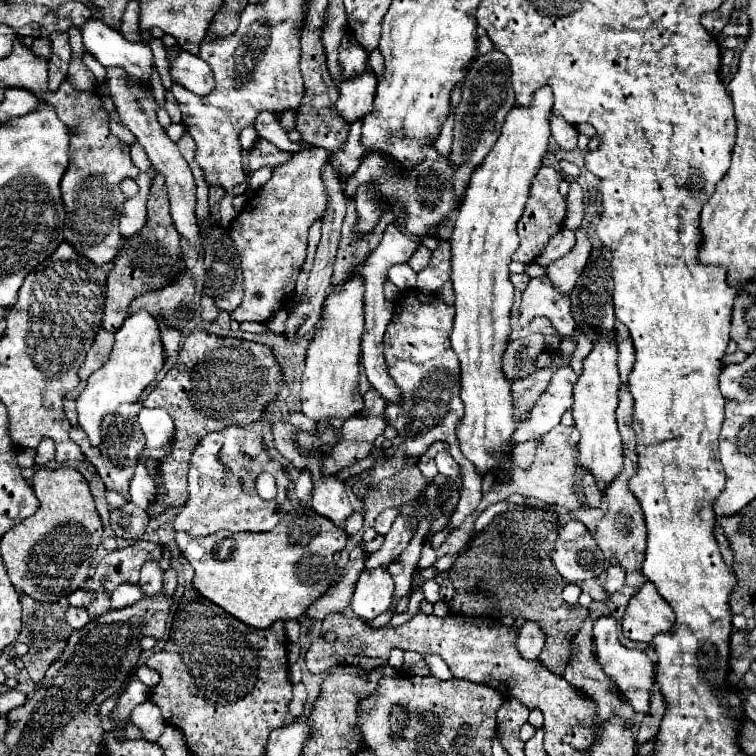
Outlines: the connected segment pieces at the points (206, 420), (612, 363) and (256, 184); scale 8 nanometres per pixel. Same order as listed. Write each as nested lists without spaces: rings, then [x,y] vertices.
[[[194,329],[186,337],[178,355],[178,363],[142,401],[144,407],[166,409],[174,419],[176,429],[172,439],[172,461],[170,457],[166,457],[158,465],[158,475],[164,481],[166,497],[150,503],[150,519],[158,517],[170,507],[182,507],[186,503],[188,461],[200,437],[228,425],[254,423],[264,413],[264,409],[274,403],[276,389],[280,387],[282,377],[282,367],[276,361],[272,349],[266,345],[230,337],[216,337],[202,329]]]
[[[594,343],[592,353],[584,361],[584,373],[580,375],[578,383],[574,385],[574,405],[572,417],[574,425],[580,431],[578,443],[578,463],[590,475],[594,475],[600,489],[606,489],[620,473],[622,473],[622,439],[616,427],[616,407],[618,407],[618,389],[620,389],[620,375],[616,367],[618,359],[618,343]]]
[[[260,167],[260,169],[250,177],[250,189],[252,189],[252,191],[260,189],[260,187],[270,179],[270,175],[272,175],[272,167]]]

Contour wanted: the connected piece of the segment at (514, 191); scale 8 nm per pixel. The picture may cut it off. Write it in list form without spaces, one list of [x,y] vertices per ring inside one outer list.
[[[542,87],[532,99],[530,107],[514,107],[510,115],[506,117],[502,125],[502,133],[498,137],[498,143],[494,149],[486,155],[484,163],[474,171],[468,189],[464,193],[464,201],[456,213],[454,231],[450,237],[452,247],[452,285],[456,293],[456,317],[454,317],[454,329],[450,333],[452,349],[456,351],[462,367],[462,387],[460,387],[460,399],[464,403],[464,415],[460,423],[456,425],[456,437],[460,441],[460,449],[468,461],[476,465],[476,471],[480,475],[494,475],[496,481],[506,483],[510,479],[510,473],[506,469],[506,463],[512,457],[512,433],[516,431],[516,419],[514,419],[514,399],[510,391],[510,381],[506,379],[502,371],[502,355],[506,351],[506,345],[510,341],[510,309],[514,303],[514,287],[508,279],[508,265],[512,261],[512,253],[518,249],[518,233],[516,223],[520,215],[524,213],[524,203],[528,199],[530,183],[542,165],[542,159],[548,151],[548,139],[550,139],[550,123],[548,115],[552,109],[552,93],[550,89]]]

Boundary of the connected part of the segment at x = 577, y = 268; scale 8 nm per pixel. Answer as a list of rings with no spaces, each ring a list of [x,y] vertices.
[[[578,229],[576,237],[578,239],[576,239],[576,245],[572,247],[572,251],[568,255],[564,255],[562,259],[554,261],[546,269],[546,273],[552,279],[554,287],[564,295],[568,295],[570,289],[574,289],[576,279],[580,277],[580,273],[582,273],[582,269],[584,269],[584,265],[590,257],[590,251],[592,251],[592,243],[590,243],[584,229]]]

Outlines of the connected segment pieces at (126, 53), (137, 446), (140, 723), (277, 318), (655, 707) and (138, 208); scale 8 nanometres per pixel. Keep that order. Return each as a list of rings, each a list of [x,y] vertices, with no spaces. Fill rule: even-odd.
[[[94,17],[88,19],[80,31],[86,51],[100,65],[122,67],[134,81],[142,85],[150,83],[152,51],[148,43],[130,43],[116,29]]]
[[[128,403],[128,405],[124,405],[124,413],[120,411],[120,415],[112,415],[112,423],[102,423],[102,443],[98,447],[90,445],[84,429],[80,429],[80,427],[70,429],[70,439],[74,439],[82,447],[86,459],[96,467],[104,485],[108,489],[116,489],[120,493],[128,493],[128,487],[130,487],[130,481],[134,475],[134,467],[136,467],[136,457],[140,455],[140,451],[146,445],[146,437],[138,423],[140,409],[142,409],[140,403]]]
[[[140,703],[132,715],[130,715],[130,721],[142,731],[142,739],[144,741],[150,741],[150,743],[156,743],[160,739],[160,735],[164,733],[166,729],[166,721],[162,719],[160,715],[160,709],[152,703]]]
[[[278,311],[278,313],[266,323],[268,329],[274,331],[274,333],[284,333],[284,321],[286,321],[286,317],[288,317],[288,311]]]
[[[660,691],[658,693],[652,693],[652,697],[650,697],[650,709],[648,709],[646,717],[642,719],[642,723],[638,727],[638,739],[636,739],[638,745],[650,741],[656,735],[658,725],[660,725],[662,717],[664,717],[664,711],[666,711],[664,697],[660,695]]]
[[[154,169],[146,172],[140,172],[135,179],[136,183],[140,186],[138,195],[128,199],[124,203],[124,213],[120,219],[120,233],[124,237],[132,237],[132,235],[140,235],[142,227],[146,225],[146,202],[150,191]]]

